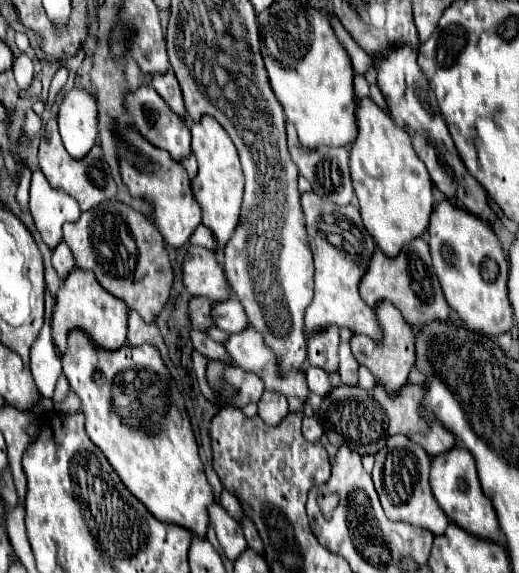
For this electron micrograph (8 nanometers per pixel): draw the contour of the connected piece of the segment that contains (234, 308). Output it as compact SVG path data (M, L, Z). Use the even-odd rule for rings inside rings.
M233 297L229 301L213 305L213 319L219 329L223 329L231 335L245 331L249 327L249 319L247 319L239 299L233 299Z

